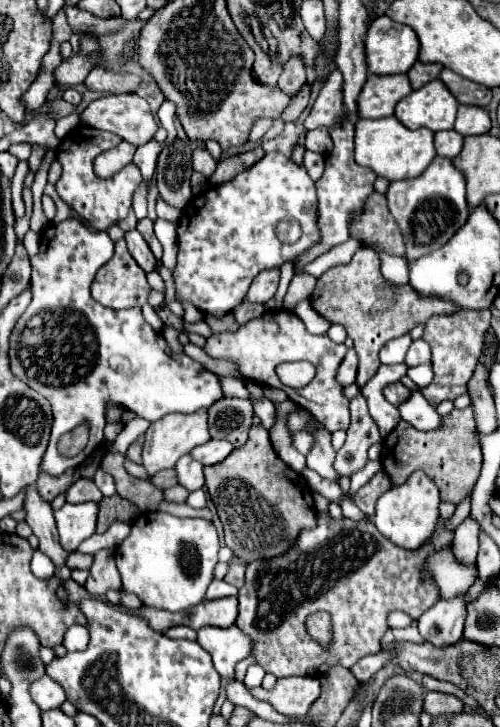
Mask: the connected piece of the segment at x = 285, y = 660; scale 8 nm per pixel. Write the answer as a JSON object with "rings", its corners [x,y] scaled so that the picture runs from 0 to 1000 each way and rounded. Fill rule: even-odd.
{"rings":[[[636,704],[632,726],[600,732],[592,748],[584,748],[572,762],[536,770],[504,770],[492,776],[492,801],[476,817],[480,845],[472,861],[508,880],[504,902],[516,908],[516,913],[556,933],[640,930],[672,913],[704,919],[724,902],[756,900],[764,894],[760,883],[776,867],[772,850],[784,839],[804,839],[832,853],[864,831],[872,831],[872,809],[840,798],[840,776],[848,776],[848,765],[856,765],[864,754],[880,754],[880,748],[904,748],[904,740],[904,729],[880,729],[868,737],[868,748],[848,748],[836,757],[812,757],[792,754],[792,748],[784,748],[772,737],[760,737],[740,715],[668,715],[656,704]],[[640,839],[652,839],[664,850],[664,880],[652,891],[624,880],[612,867],[612,850]]]}

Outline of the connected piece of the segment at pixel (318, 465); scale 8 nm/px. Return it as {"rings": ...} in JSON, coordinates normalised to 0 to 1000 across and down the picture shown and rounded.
{"rings":[[[620,578],[612,583],[612,594],[628,602],[628,611],[612,627],[612,638],[620,646],[636,649],[644,657],[652,660],[664,660],[664,663],[676,663],[680,655],[668,649],[664,644],[664,635],[668,635],[668,616],[660,611],[660,597],[652,594],[652,589],[636,580],[636,578]]]}

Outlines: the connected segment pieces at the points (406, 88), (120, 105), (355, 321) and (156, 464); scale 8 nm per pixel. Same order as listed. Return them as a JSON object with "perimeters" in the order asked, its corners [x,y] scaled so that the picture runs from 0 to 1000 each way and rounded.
{"perimeters":[[[[812,102],[792,105],[736,105],[720,135],[716,154],[720,162],[772,162],[788,157],[788,146],[824,127]]],[[[240,129],[240,132],[224,132],[224,135],[188,138],[164,154],[162,168],[184,176],[196,176],[196,179],[228,182],[232,187],[240,187],[244,193],[252,193],[268,201],[284,201],[284,198],[300,195],[316,176],[304,162],[296,140],[288,135],[280,135],[276,129]]],[[[744,341],[716,344],[696,363],[664,366],[636,380],[620,415],[624,424],[664,446],[684,446],[696,462],[708,468],[720,495],[712,520],[720,534],[752,514],[760,503],[756,484],[776,468],[816,459],[836,446],[852,446],[868,432],[908,432],[920,426],[896,413],[864,413],[864,407],[840,407],[836,402],[824,402],[820,391],[800,393],[768,385],[756,366],[756,349]]],[[[412,561],[392,564],[384,569],[332,569],[316,580],[304,580],[300,589],[292,591],[292,608],[288,608],[288,619],[284,619],[284,638],[292,644],[292,652],[304,655],[304,652],[312,652],[320,646],[348,644],[352,635],[372,622],[380,622],[384,616],[408,611],[416,602],[420,602],[420,597],[416,597]]]]}

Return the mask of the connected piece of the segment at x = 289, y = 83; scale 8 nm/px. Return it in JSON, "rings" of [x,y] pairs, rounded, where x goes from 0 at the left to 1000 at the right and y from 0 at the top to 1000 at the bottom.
{"rings":[[[584,77],[568,88],[568,99],[556,110],[556,121],[576,132],[592,132],[592,124],[600,124],[608,116],[612,116],[612,91],[600,77]]]}

